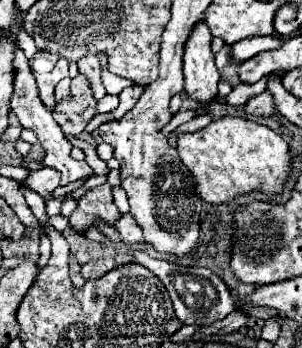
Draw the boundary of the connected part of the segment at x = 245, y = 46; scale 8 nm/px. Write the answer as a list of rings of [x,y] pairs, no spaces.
[[[259,36],[259,38],[239,40],[237,44],[231,44],[231,64],[241,64],[241,62],[253,58],[253,54],[259,54],[265,50],[275,50],[281,44],[283,44],[283,40],[275,38],[275,36]]]

